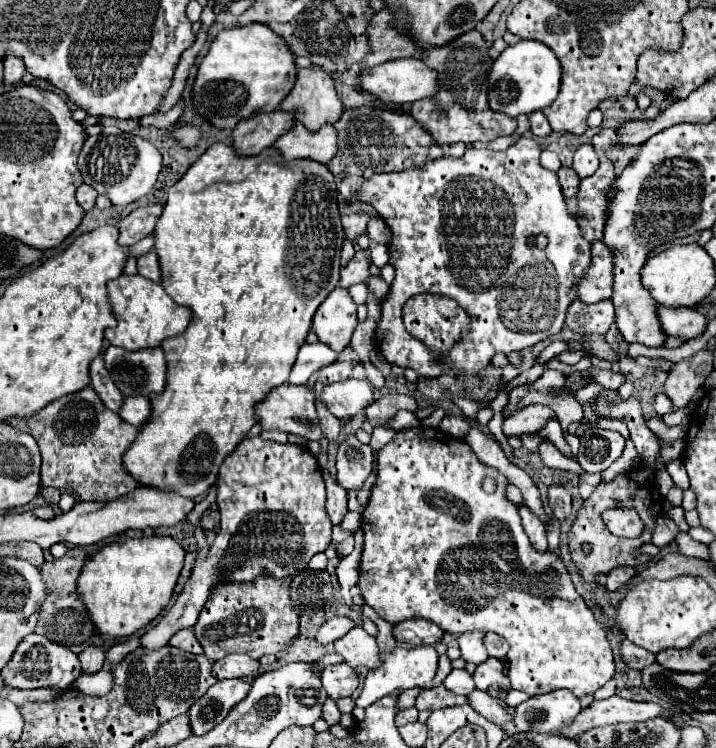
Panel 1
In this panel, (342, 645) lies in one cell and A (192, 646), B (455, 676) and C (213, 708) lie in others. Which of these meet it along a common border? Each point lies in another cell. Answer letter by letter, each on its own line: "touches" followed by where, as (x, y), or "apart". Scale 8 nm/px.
A: apart
B: apart
C: apart

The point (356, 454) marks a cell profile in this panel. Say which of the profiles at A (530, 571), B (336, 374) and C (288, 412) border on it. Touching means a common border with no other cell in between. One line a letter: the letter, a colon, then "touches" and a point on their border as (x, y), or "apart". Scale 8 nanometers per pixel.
A: touches (374, 461)
B: apart
C: apart

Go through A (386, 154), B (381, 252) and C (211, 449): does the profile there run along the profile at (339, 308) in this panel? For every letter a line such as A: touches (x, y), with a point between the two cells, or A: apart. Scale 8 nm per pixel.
A: apart
B: apart
C: touches (319, 305)

